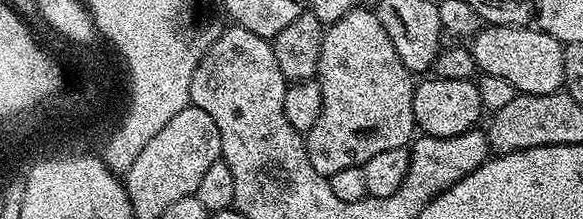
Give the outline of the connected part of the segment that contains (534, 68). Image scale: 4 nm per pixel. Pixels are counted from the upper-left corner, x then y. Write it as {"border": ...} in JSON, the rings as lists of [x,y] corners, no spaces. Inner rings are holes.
{"border":[[[486,24],[469,41],[468,47],[479,73],[512,82],[515,93],[528,96],[552,94],[566,83],[564,46],[537,26],[517,28]]]}

